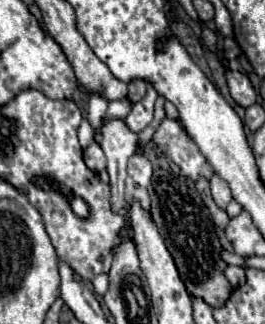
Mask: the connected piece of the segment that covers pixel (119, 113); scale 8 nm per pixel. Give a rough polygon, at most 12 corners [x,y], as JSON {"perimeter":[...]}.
{"perimeter":[[111,101],[107,119],[127,117],[131,111],[131,101]]}

